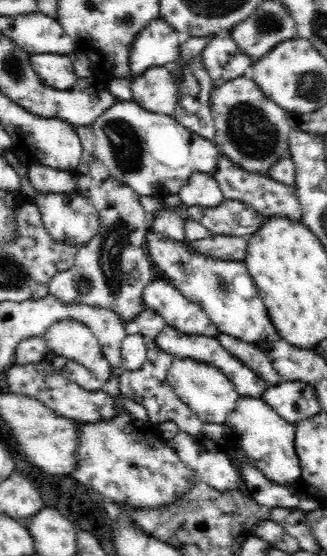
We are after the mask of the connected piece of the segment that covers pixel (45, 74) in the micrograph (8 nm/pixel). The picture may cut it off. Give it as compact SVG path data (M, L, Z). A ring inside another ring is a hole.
M57 54L30 55L29 63L46 86L58 90L70 90L77 87L79 77L74 72L73 62L69 56Z

